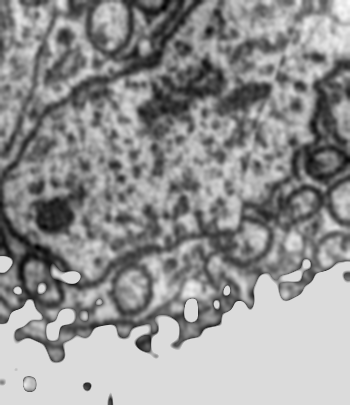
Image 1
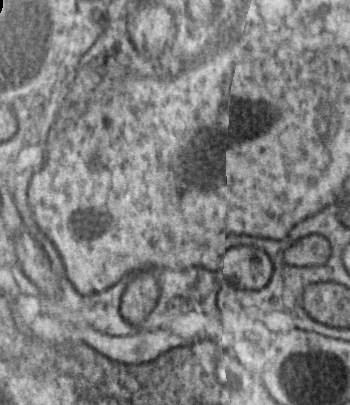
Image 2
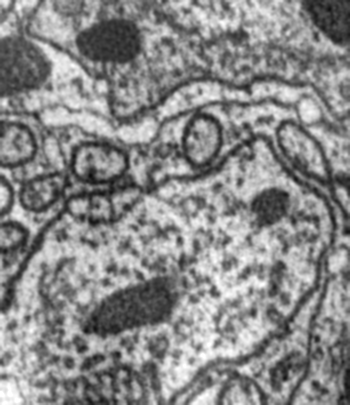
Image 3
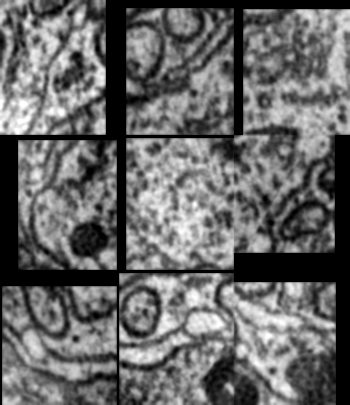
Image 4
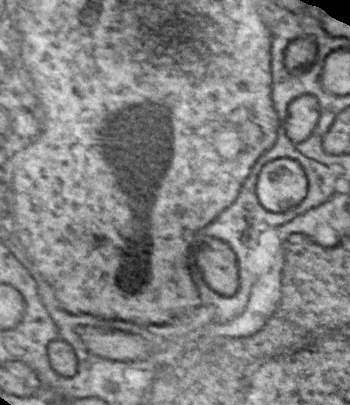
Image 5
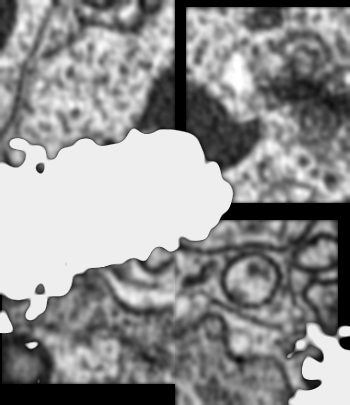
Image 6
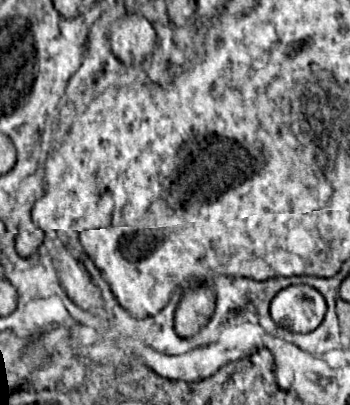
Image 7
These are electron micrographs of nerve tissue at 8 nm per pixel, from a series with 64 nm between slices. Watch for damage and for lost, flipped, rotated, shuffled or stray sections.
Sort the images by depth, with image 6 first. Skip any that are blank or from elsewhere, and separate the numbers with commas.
6, 5, 7, 2, 3, 4, 1

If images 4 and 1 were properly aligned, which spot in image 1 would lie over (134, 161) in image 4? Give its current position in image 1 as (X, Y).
(108, 135)

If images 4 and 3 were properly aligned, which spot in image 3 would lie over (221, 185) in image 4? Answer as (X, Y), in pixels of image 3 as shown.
(140, 270)

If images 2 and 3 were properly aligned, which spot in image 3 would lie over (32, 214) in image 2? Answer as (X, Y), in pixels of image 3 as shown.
(325, 205)

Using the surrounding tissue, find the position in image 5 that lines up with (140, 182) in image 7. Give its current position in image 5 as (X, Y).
(109, 205)

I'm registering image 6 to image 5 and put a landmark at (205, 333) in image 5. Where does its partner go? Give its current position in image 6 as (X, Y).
(102, 273)

